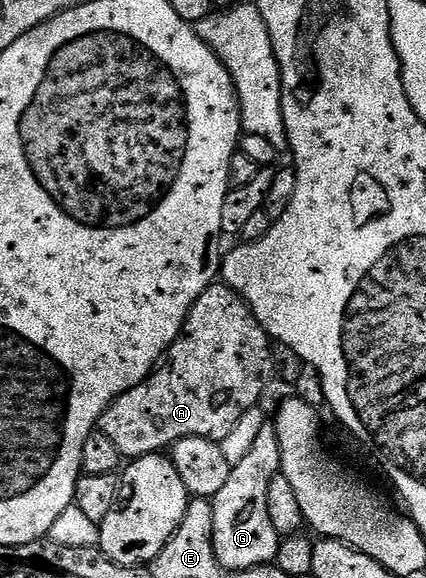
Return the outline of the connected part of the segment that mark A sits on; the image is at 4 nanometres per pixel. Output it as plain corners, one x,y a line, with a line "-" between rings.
223,281
207,287
184,320
180,335
168,346
162,362
152,374
146,376
134,389
122,393
102,413
98,430
110,437
118,453
125,460
141,459
147,455
167,452
182,437
206,437
222,440
246,409
261,402
268,378
273,378
272,349
274,343
256,320
244,298

